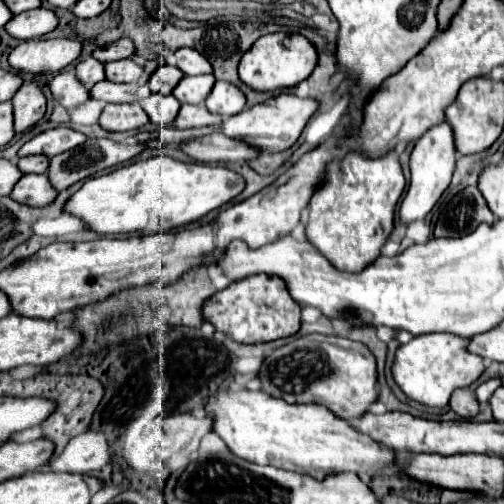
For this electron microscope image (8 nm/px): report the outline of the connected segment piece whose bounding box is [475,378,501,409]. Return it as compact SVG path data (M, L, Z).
M493 378L482 383L476 390L475 394L479 401L479 407L482 405L484 409L488 405L488 400L494 391L501 386L500 378Z

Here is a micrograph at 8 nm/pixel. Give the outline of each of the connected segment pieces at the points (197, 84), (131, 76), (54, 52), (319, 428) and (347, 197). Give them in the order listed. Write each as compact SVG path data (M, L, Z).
M200 74L200 76L184 76L180 84L174 88L174 96L182 104L204 104L208 98L216 78L214 74Z
M132 58L106 64L106 78L110 82L136 82L140 76L142 68Z
M28 40L10 52L8 62L14 70L30 74L50 74L70 66L80 56L80 52L82 44L78 40Z
M240 390L218 392L206 402L206 412L214 418L214 432L218 432L238 458L308 474L318 480L338 472L378 476L384 474L396 458L394 450L358 432L350 422L318 404L288 404L264 392Z
M350 152L344 160L328 166L326 182L316 190L308 204L306 236L308 242L334 262L338 270L362 272L378 256L394 230L396 204L404 192L404 174L396 152L370 160L358 152Z

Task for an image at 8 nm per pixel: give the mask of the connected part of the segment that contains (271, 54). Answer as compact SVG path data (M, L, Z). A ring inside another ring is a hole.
M276 32L276 34L266 34L254 42L254 46L242 56L238 72L240 80L250 88L274 92L300 84L312 74L316 64L318 64L318 52L306 36Z

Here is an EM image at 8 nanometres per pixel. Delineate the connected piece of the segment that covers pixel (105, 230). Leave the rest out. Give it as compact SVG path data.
M158 154L150 160L140 160L140 162L122 166L114 172L88 178L84 186L68 200L64 210L82 218L88 224L88 228L98 234L130 234L138 230L142 234L154 234L154 232L168 232L168 230L200 220L208 212L236 198L244 190L244 186L246 186L246 180L238 172L226 166L210 166L202 162L182 162L166 154Z

